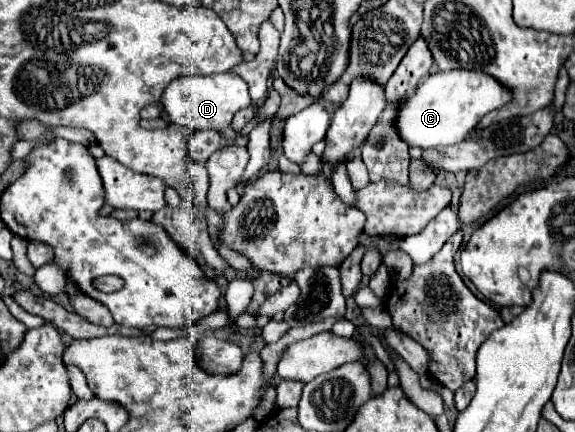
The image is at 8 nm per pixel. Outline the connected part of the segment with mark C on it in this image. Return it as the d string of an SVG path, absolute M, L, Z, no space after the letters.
M433 72L419 84L411 98L403 100L395 126L407 144L423 150L437 144L457 144L479 124L487 112L503 108L509 100L511 94L507 88L483 72Z

